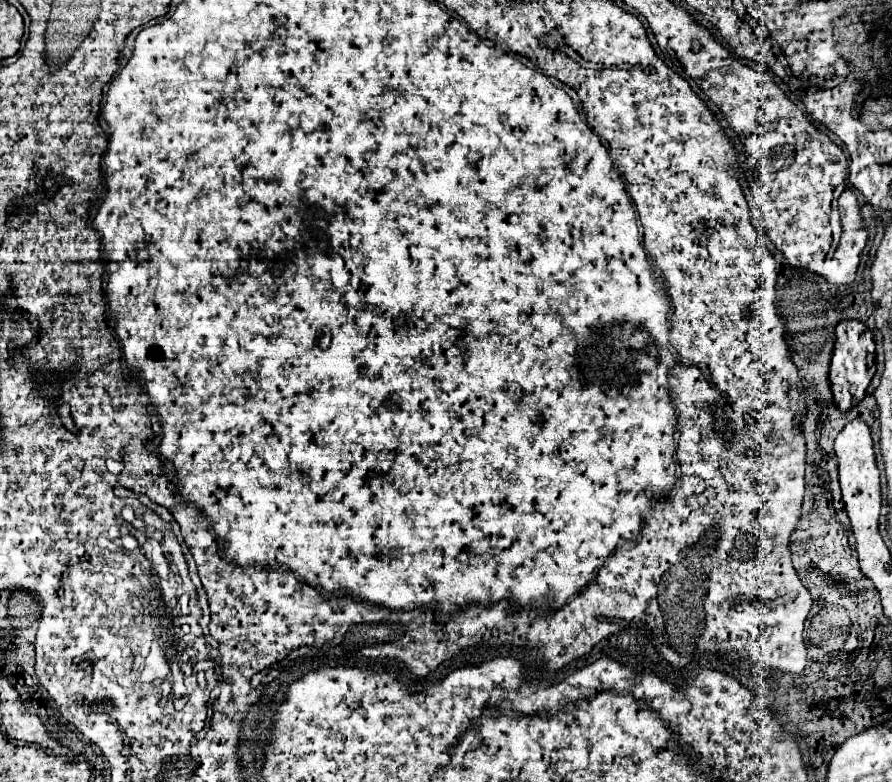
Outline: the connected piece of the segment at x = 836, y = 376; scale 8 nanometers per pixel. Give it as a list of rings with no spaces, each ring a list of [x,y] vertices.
[[[841,320],[835,326],[835,350],[831,356],[831,370],[829,370],[829,384],[833,392],[833,400],[839,410],[849,410],[865,396],[865,388],[869,386],[875,368],[871,358],[875,356],[875,342],[871,330],[859,320]]]

